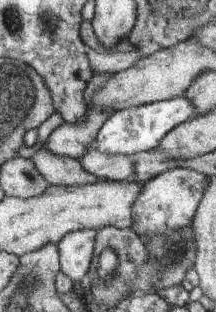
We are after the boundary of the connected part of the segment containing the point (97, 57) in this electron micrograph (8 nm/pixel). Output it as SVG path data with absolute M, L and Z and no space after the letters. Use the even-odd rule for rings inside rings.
M87 48L87 56L90 64L92 64L94 74L114 74L126 71L141 59L142 54L138 52L107 52L106 49L95 50Z

